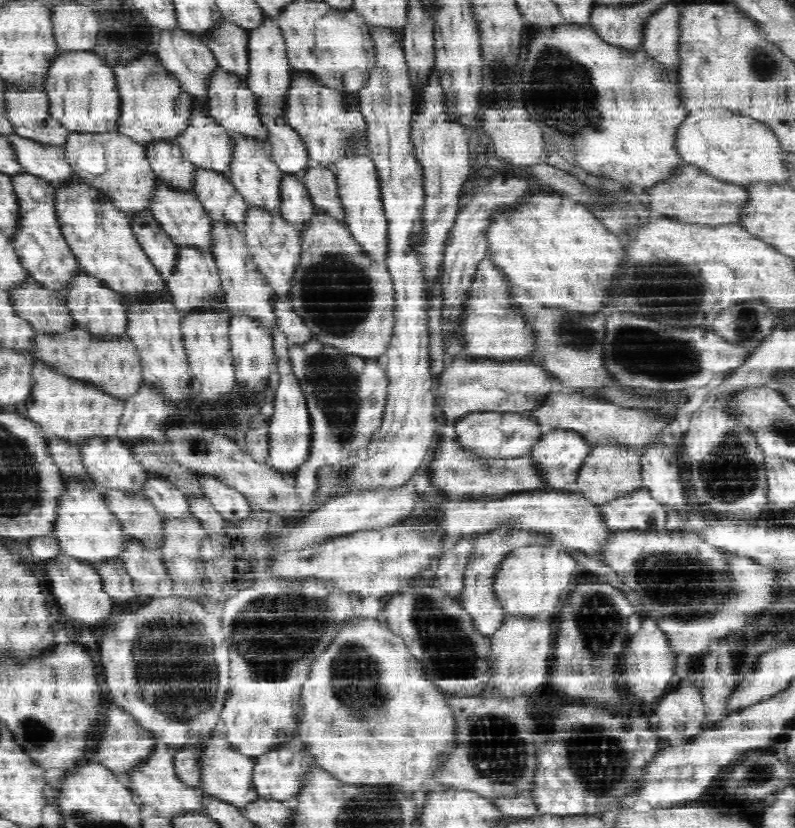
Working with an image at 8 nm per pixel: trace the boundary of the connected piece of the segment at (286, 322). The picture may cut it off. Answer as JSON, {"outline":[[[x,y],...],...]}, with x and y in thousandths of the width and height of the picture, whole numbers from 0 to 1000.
{"outline":[[[350,365],[347,376],[351,399],[360,403],[364,417],[379,417],[395,409],[394,400],[366,367]]]}

